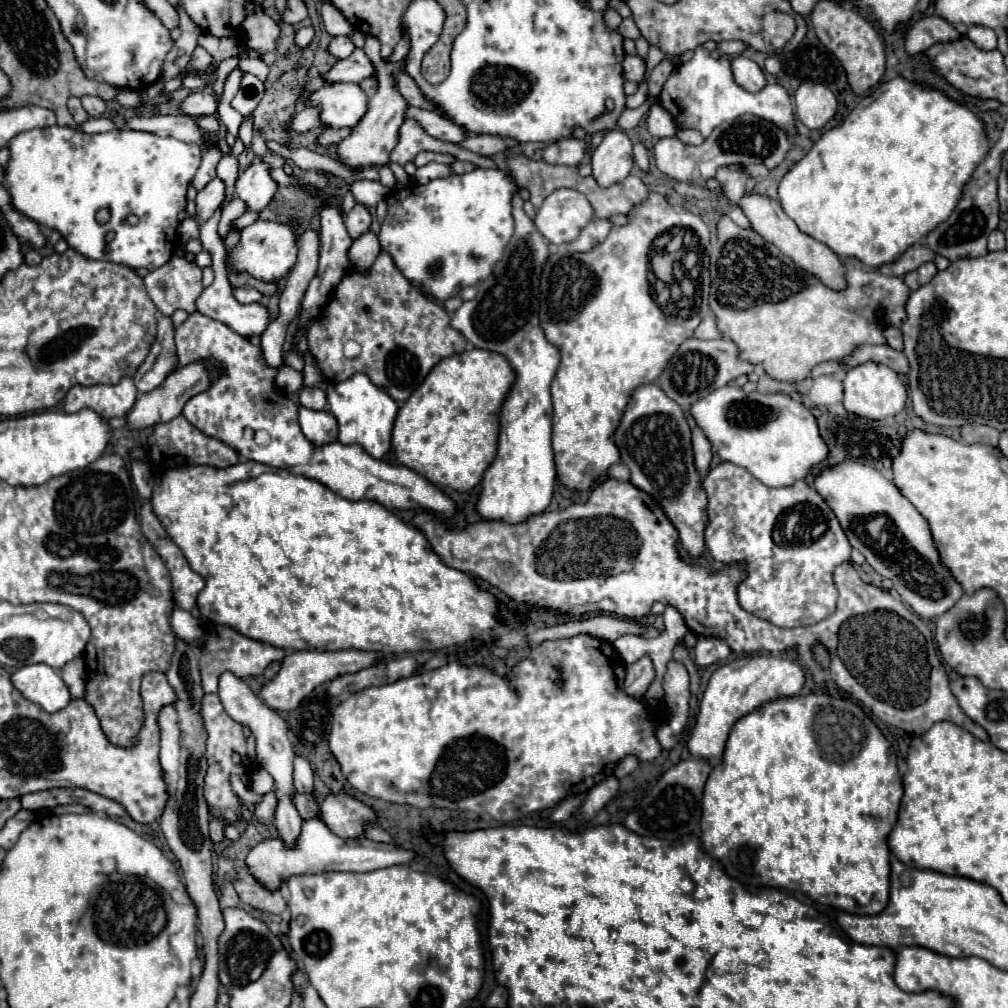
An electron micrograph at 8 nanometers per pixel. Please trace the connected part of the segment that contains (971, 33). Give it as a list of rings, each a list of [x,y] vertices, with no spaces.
[[[969,26],[965,32],[971,42],[981,50],[995,50],[997,48],[997,32],[985,26]]]

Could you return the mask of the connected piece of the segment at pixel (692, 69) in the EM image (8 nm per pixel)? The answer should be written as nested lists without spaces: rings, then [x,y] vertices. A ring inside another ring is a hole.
[[[697,46],[693,50],[693,58],[669,74],[667,82],[663,84],[663,90],[659,94],[659,104],[673,116],[675,124],[679,128],[691,128],[701,132],[703,138],[715,130],[721,122],[733,120],[741,114],[755,114],[763,120],[769,120],[771,124],[779,126],[781,130],[787,130],[787,136],[795,140],[797,128],[795,128],[795,108],[791,102],[789,92],[781,84],[767,84],[759,92],[747,92],[739,84],[735,84],[733,74],[731,74],[731,64],[729,58],[713,58],[709,50],[703,46]]]

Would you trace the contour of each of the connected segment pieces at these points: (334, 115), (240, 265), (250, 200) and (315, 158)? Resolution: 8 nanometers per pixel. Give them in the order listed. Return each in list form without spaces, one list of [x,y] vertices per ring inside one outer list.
[[[335,82],[325,84],[313,96],[309,96],[311,106],[321,106],[321,122],[331,128],[353,128],[359,124],[367,112],[369,98],[359,84]]]
[[[257,220],[239,232],[239,242],[235,244],[235,250],[227,252],[225,264],[235,274],[247,272],[251,278],[261,280],[261,282],[279,282],[281,278],[289,274],[289,270],[293,268],[297,260],[297,240],[295,238],[297,238],[295,226]]]
[[[259,162],[251,164],[243,174],[239,174],[235,184],[235,196],[245,202],[247,212],[261,212],[273,198],[277,182],[269,176],[269,166]]]
[[[272,140],[266,143],[271,152],[285,158],[291,159],[301,169],[318,169],[326,172],[333,172],[337,174],[337,177],[347,180],[347,182],[355,182],[355,180],[361,180],[361,178],[367,178],[367,180],[379,180],[379,172],[375,168],[367,168],[367,170],[361,170],[361,172],[351,172],[347,170],[343,164],[337,164],[334,159],[329,156],[321,155],[308,150],[307,148],[299,148],[290,150],[284,145]]]

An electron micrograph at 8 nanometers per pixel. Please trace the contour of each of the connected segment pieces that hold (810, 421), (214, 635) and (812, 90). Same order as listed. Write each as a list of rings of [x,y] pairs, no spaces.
[[[727,384],[721,386],[719,390],[713,390],[707,398],[697,400],[691,406],[691,414],[705,432],[705,436],[711,440],[713,450],[725,462],[747,468],[755,478],[759,478],[763,484],[771,488],[793,486],[797,480],[805,480],[813,472],[813,468],[817,468],[819,464],[823,464],[823,460],[829,458],[829,450],[819,434],[815,416],[809,412],[809,408],[803,406],[803,402],[793,400],[787,394],[759,394],[759,392],[745,394],[739,386]]]
[[[213,626],[213,628],[207,630],[207,638],[203,642],[201,662],[199,662],[203,692],[205,694],[217,692],[217,680],[219,680],[219,674],[223,670],[231,670],[235,676],[259,676],[259,674],[265,672],[265,668],[271,662],[283,662],[285,654],[287,654],[285,650],[269,646],[269,644],[263,644],[263,642],[257,642],[257,640],[251,640],[251,638],[235,632],[233,628]]]
[[[803,82],[795,92],[795,108],[797,118],[807,128],[823,128],[837,112],[837,98],[833,92],[815,82]]]

